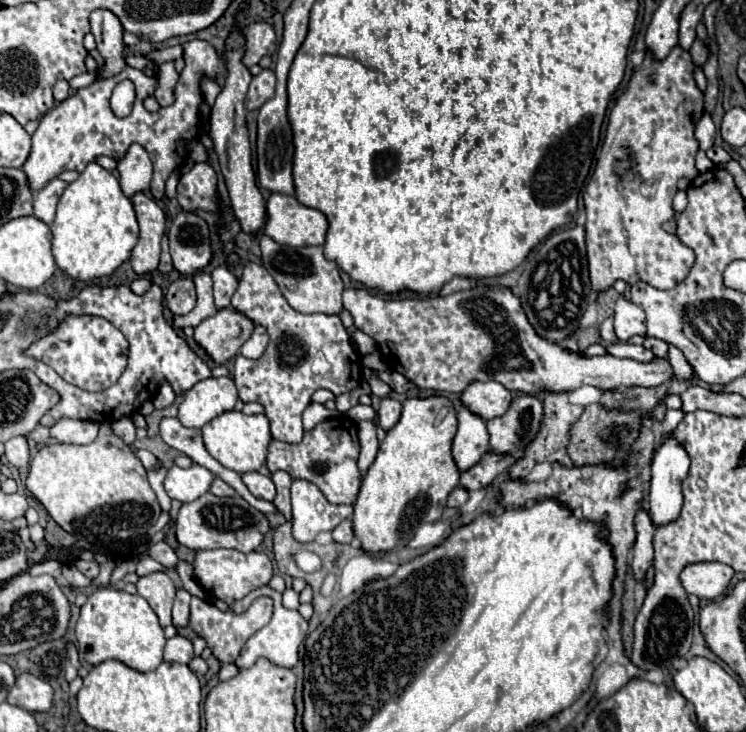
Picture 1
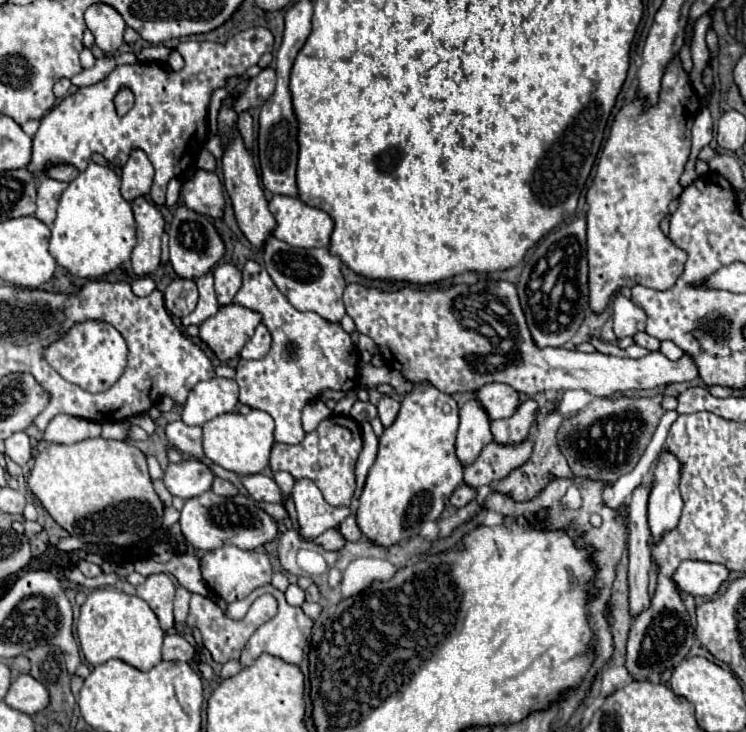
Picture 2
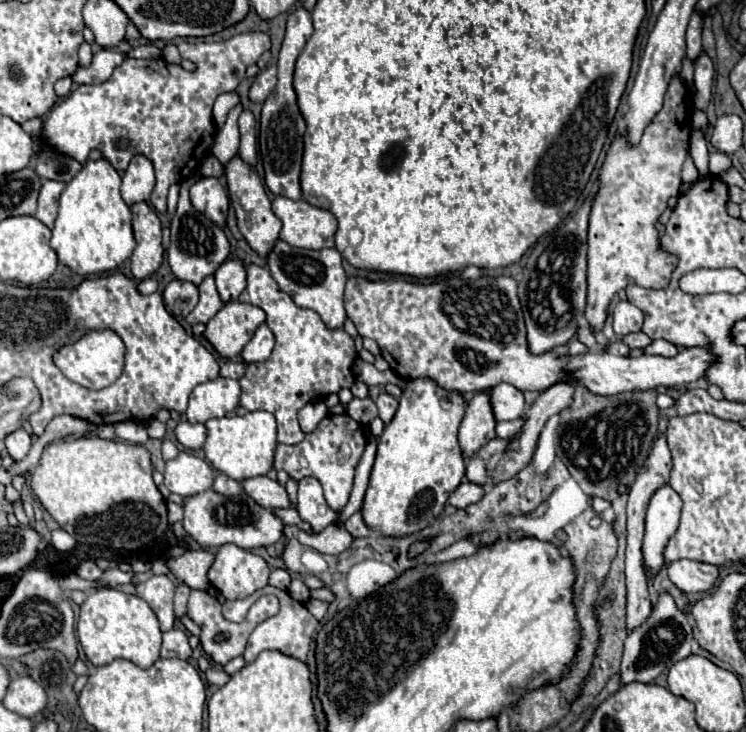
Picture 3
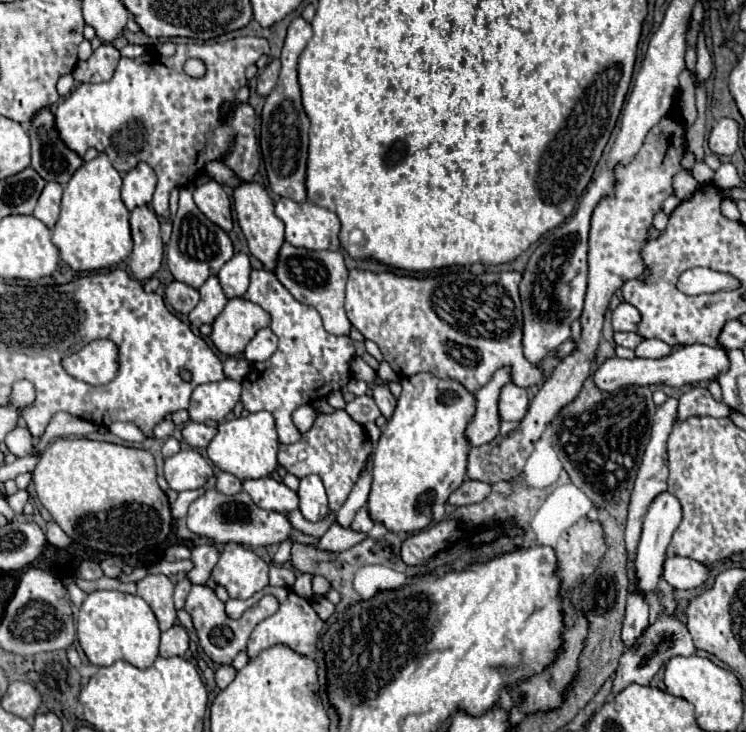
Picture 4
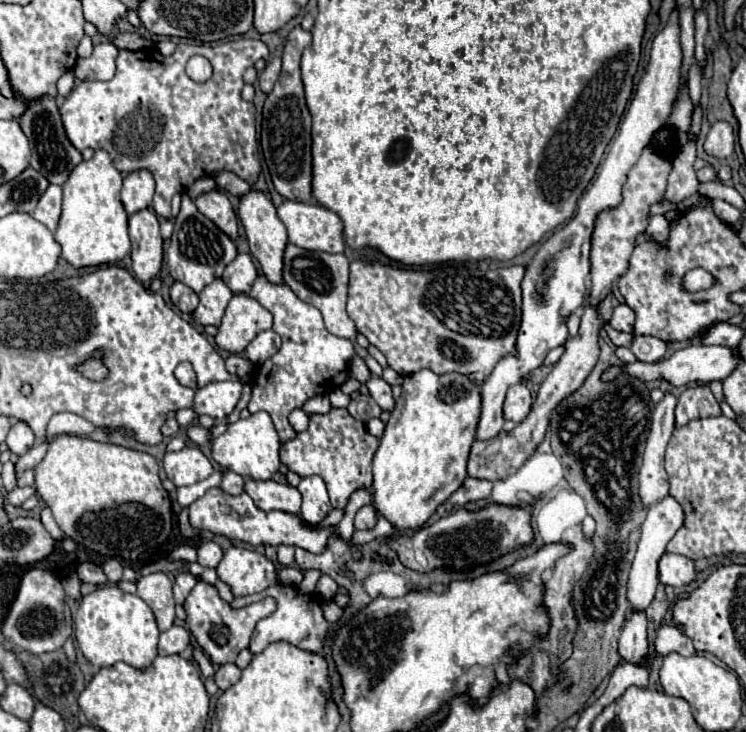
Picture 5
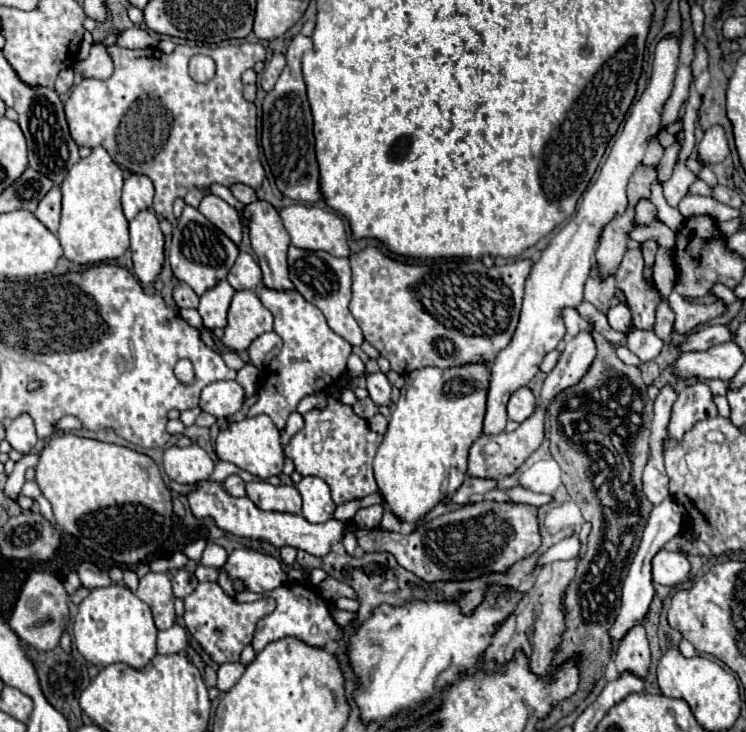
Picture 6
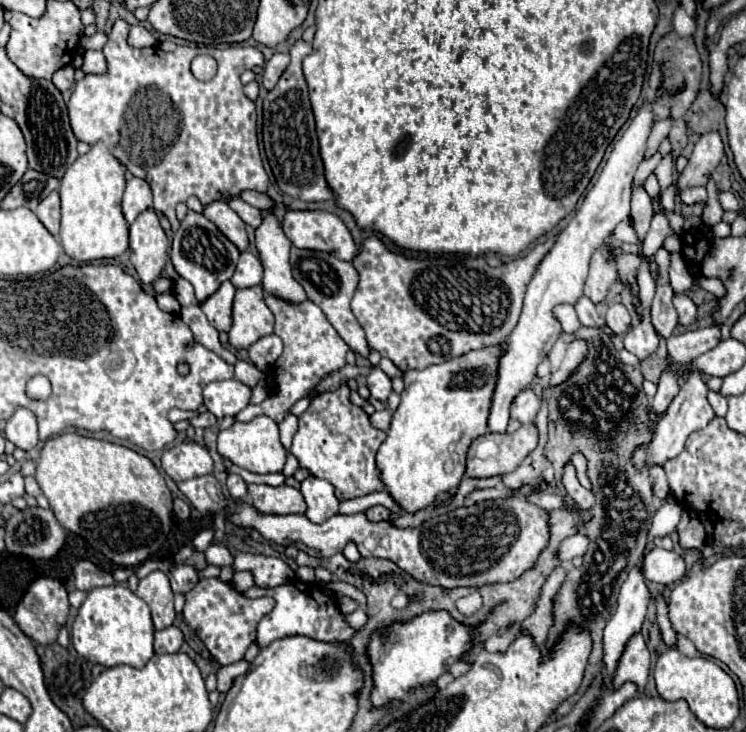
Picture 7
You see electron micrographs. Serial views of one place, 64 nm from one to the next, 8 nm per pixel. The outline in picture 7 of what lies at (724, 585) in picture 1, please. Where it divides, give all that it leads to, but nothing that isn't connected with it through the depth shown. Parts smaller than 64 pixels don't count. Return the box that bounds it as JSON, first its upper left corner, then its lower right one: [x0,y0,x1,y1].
[642,548,686,584]

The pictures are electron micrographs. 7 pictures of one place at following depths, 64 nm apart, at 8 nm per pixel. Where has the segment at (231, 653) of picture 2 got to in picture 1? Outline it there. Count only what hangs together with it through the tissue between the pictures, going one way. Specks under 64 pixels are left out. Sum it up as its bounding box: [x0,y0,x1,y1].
[190,596,272,662]

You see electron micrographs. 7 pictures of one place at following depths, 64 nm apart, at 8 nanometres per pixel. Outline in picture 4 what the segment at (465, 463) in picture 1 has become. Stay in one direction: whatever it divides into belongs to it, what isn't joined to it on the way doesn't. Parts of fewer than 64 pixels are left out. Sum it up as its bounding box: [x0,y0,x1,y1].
[466,370,510,446]

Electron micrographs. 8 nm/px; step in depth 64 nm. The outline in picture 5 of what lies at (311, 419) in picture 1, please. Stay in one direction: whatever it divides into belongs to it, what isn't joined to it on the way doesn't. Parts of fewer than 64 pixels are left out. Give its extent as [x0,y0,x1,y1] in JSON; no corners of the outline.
[288,408,310,432]

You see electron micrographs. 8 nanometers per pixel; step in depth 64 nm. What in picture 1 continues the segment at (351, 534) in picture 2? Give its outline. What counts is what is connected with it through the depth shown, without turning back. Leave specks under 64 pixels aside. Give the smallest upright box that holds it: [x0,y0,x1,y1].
[332,520,354,544]

